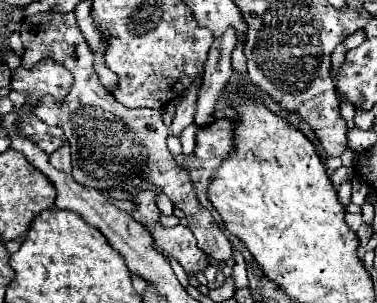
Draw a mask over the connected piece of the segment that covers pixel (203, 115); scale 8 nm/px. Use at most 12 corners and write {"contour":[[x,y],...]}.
{"contour":[[237,36],[215,40],[203,72],[195,126],[211,124],[231,76]]}

